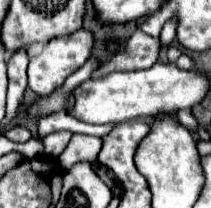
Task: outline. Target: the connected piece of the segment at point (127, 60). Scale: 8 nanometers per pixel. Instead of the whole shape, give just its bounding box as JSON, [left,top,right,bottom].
[92,31,160,77]

